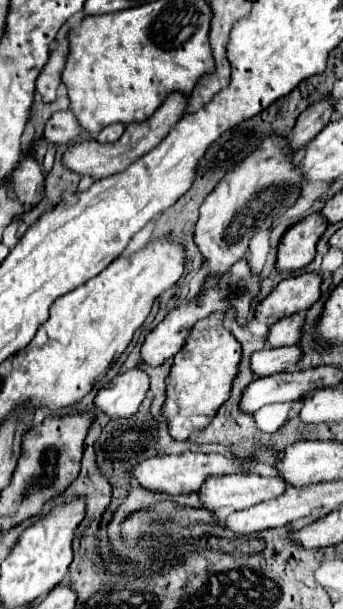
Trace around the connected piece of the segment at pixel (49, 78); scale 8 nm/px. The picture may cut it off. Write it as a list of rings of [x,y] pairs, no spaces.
[[[62,39],[58,43],[58,47],[54,49],[54,53],[50,55],[48,63],[42,67],[42,71],[36,79],[36,89],[42,95],[44,103],[52,103],[56,99],[56,89],[60,85],[64,61],[66,61],[66,39]]]

